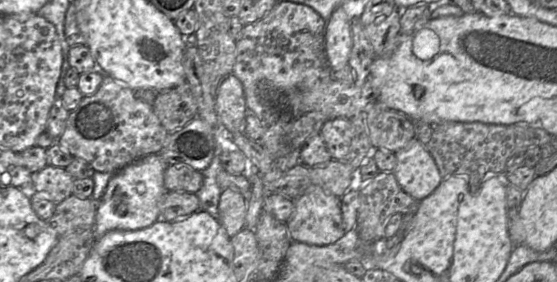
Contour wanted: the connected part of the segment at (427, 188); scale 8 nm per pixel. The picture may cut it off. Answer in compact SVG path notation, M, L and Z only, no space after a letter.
M414 138L395 153L393 171L399 186L417 201L428 197L442 182L436 162L422 143Z

